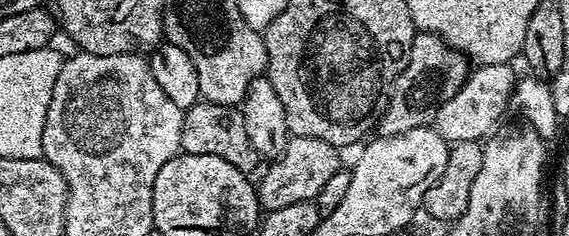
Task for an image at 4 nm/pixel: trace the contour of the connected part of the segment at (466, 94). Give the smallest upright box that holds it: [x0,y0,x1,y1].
[431,62,519,144]

